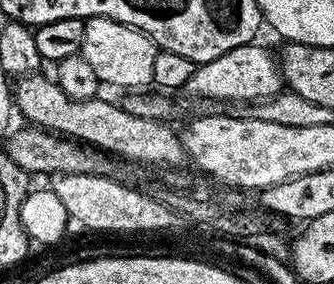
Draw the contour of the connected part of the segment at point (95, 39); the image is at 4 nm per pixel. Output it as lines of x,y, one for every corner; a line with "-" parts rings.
88,18
85,24
80,53
88,64
92,64
99,83
119,86
125,92
138,92
153,83
152,63
156,61
159,49
147,34
111,18

